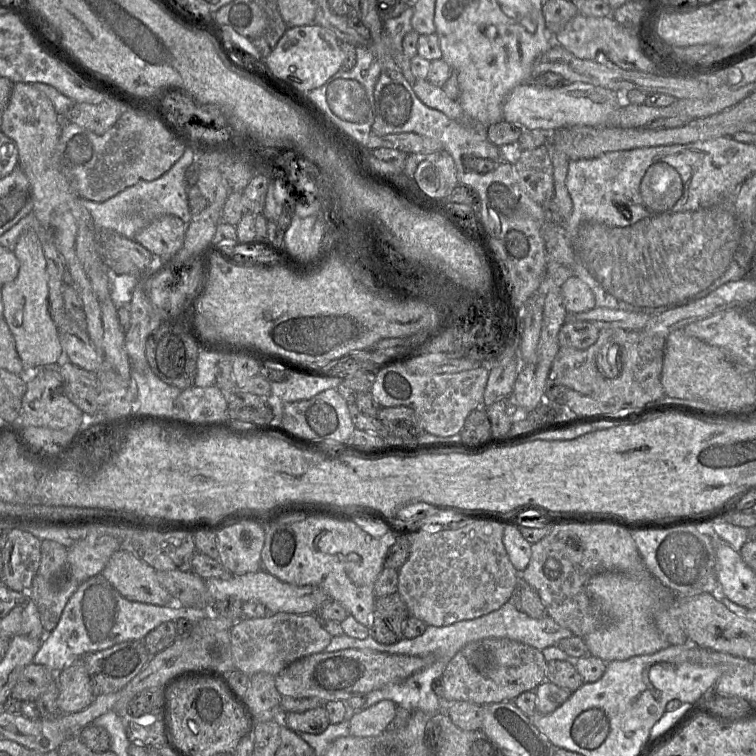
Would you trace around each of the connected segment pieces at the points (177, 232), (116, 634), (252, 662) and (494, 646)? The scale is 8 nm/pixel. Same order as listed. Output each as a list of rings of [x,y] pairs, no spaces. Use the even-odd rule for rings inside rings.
[[[164,215],[153,219],[139,231],[134,241],[149,250],[155,257],[165,261],[177,260],[177,253],[183,247],[187,223],[180,218]]]
[[[98,574],[78,585],[65,605],[55,629],[45,633],[32,663],[46,666],[57,674],[88,653],[105,650],[125,641],[143,640],[150,631],[164,622],[184,618],[197,623],[209,615],[209,607],[179,604],[157,606],[130,601]]]
[[[279,612],[271,616],[239,619],[229,630],[234,668],[247,676],[265,672],[278,675],[303,657],[324,652],[332,636],[320,625],[316,614]]]
[[[486,638],[465,645],[446,664],[439,684],[443,687],[444,705],[467,701],[489,705],[514,701],[525,691],[534,691],[546,680],[548,662],[532,646],[508,638]]]

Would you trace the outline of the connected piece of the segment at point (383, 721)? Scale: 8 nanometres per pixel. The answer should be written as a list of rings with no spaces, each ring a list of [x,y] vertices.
[[[381,700],[376,704],[357,710],[349,720],[350,735],[355,737],[376,737],[390,727],[396,716],[396,704]]]

